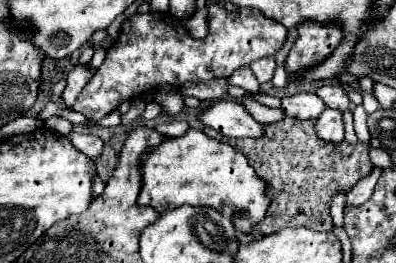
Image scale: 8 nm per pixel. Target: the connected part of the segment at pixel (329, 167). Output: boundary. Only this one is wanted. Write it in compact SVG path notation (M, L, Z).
M284 116L280 122L274 124L264 124L264 138L224 138L222 134L218 136L218 140L228 142L230 146L234 146L236 150L240 150L242 154L246 154L248 162L254 166L256 174L268 184L268 194L274 198L266 218L252 230L252 232L262 232L262 234L272 234L278 232L282 228L312 228L312 230L320 230L320 232L330 232L334 228L332 218L330 218L330 200L332 196L342 190L348 192L360 178L364 178L374 166L368 158L368 146L366 144L348 144L348 142L340 142L336 146L332 146L330 142L324 142L316 136L314 132L314 120L296 120L290 116Z

